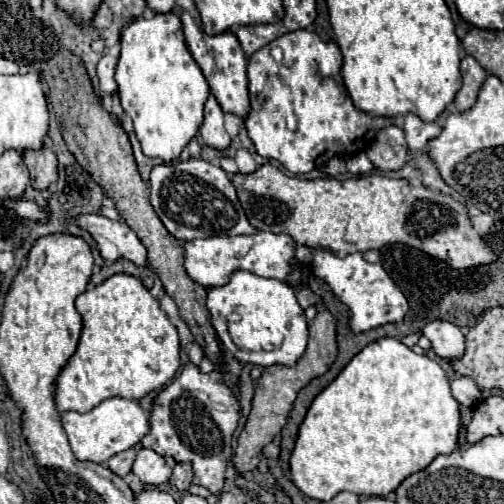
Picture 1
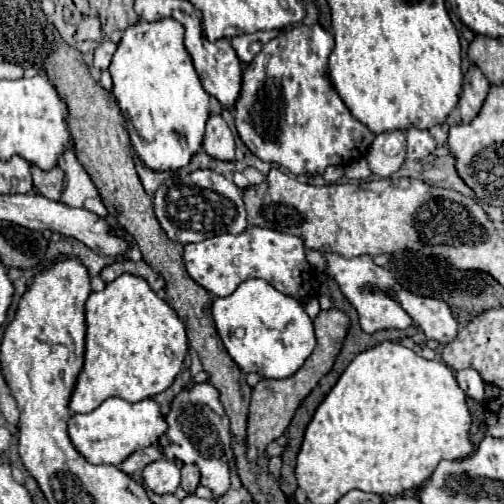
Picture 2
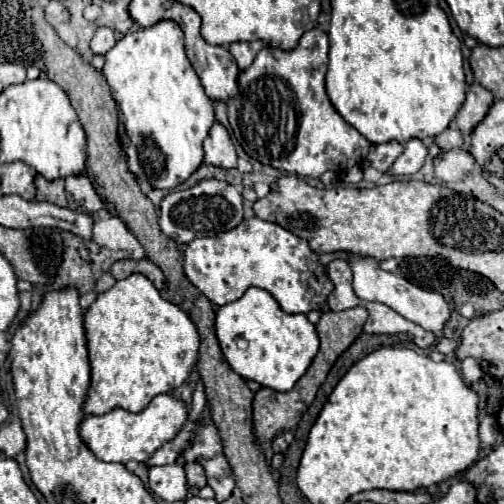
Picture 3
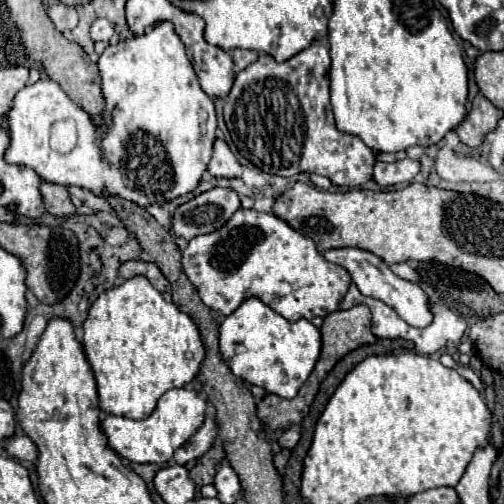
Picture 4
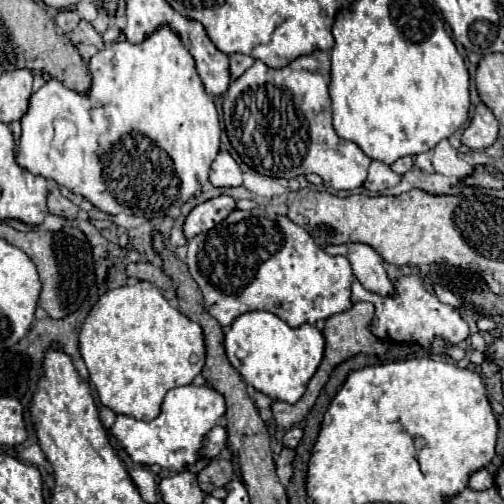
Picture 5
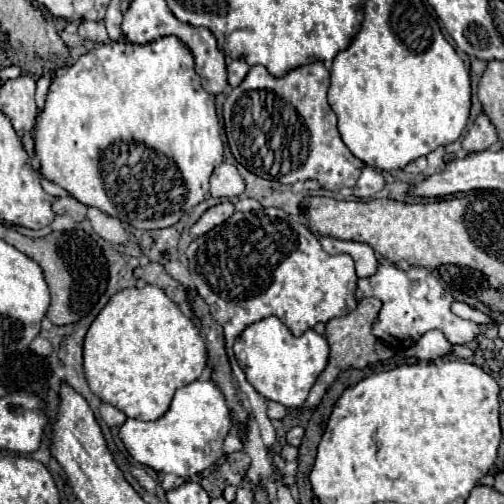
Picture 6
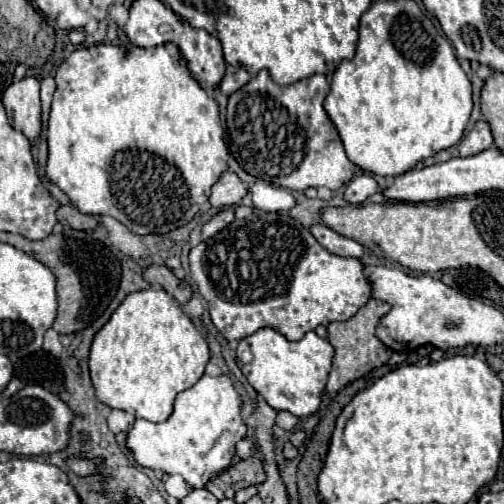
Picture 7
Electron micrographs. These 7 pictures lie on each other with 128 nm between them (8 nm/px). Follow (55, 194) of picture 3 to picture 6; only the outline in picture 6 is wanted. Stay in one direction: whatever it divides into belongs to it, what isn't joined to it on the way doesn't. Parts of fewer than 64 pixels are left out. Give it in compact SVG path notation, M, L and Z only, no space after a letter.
M68 196L68 198L56 198L54 204L52 204L52 210L56 214L62 214L62 212L68 214L76 222L80 222L80 220L86 218L86 206L80 204L78 200L74 200L72 196Z

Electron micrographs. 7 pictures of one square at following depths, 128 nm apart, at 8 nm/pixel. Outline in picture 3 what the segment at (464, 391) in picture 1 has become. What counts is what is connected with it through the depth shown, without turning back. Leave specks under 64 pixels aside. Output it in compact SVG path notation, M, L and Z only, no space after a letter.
M466 358L462 362L462 378L464 378L464 382L468 386L474 384L474 382L478 382L482 378L482 370L480 370L480 366L478 366L478 362L474 358Z

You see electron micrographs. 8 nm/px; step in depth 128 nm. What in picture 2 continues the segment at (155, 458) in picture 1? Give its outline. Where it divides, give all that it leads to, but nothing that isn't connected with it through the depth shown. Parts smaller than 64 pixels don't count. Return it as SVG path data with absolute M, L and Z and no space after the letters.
M160 458L142 470L142 480L156 494L174 494L180 484L180 468L172 460Z

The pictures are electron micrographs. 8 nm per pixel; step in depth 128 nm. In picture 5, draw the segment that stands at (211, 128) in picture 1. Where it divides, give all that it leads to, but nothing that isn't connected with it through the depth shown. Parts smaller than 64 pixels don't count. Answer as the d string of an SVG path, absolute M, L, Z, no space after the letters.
M222 150L212 162L210 182L214 186L242 186L242 170L226 150Z

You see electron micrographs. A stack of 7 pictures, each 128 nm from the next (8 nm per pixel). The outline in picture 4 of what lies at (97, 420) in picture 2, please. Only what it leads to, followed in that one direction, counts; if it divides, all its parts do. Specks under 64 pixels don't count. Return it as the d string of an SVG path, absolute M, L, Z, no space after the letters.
M174 388L160 396L158 406L154 412L144 420L130 420L122 416L106 416L100 424L108 446L120 456L130 462L140 464L166 464L174 450L180 448L188 438L200 428L206 414L206 400L200 398L194 390L186 388Z

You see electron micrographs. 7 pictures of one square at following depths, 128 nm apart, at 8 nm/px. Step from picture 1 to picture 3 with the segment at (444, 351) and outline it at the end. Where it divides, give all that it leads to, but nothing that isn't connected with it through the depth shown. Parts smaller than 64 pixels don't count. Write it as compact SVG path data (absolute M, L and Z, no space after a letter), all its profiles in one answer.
M336 252L336 254L320 254L320 264L330 264L334 258L348 258L352 272L354 272L354 290L356 296L362 300L376 300L382 302L386 306L390 306L392 310L396 310L398 314L402 314L406 320L420 324L424 330L440 334L446 326L446 322L452 316L452 308L450 304L444 300L442 294L438 292L428 292L422 290L418 286L414 286L412 282L408 282L404 276L400 274L392 274L392 272L384 272L378 262L374 258L364 258L364 256L352 256L348 252Z

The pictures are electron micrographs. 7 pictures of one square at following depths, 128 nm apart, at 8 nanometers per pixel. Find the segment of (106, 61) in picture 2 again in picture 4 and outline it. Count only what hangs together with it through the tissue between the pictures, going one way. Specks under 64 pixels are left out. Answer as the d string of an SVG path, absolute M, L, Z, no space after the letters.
M96 20L90 28L90 36L94 42L108 42L114 32L114 26L108 20Z

